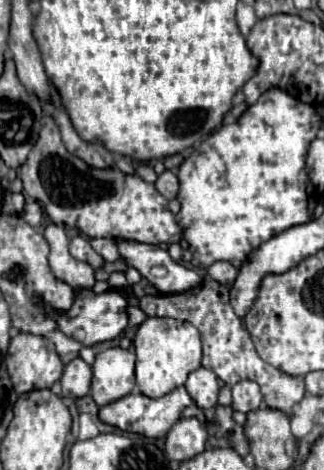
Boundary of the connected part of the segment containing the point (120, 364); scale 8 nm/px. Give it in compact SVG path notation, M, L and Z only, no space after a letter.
M111 348L97 354L93 364L91 396L97 406L111 404L135 388L135 352Z

